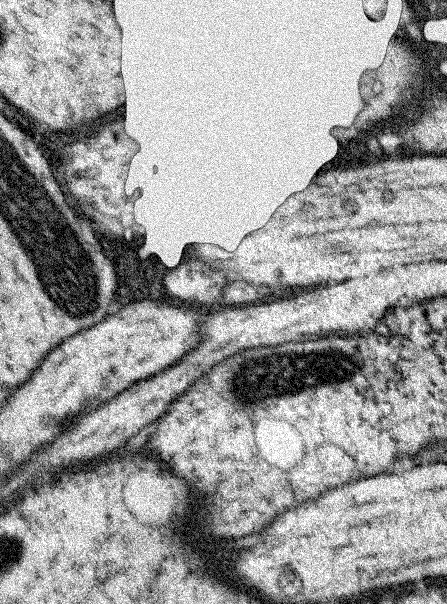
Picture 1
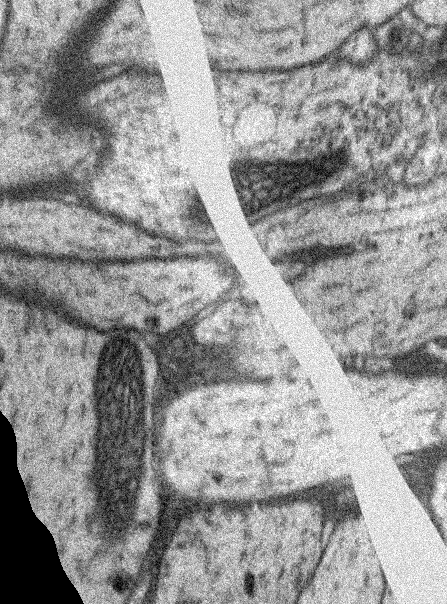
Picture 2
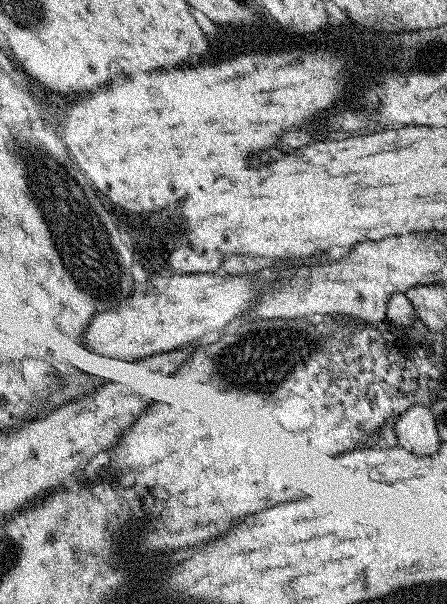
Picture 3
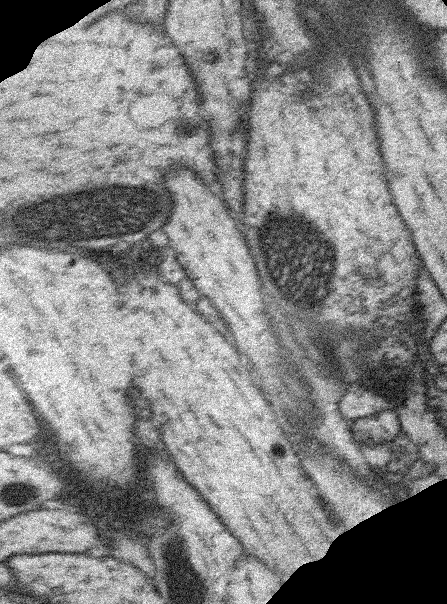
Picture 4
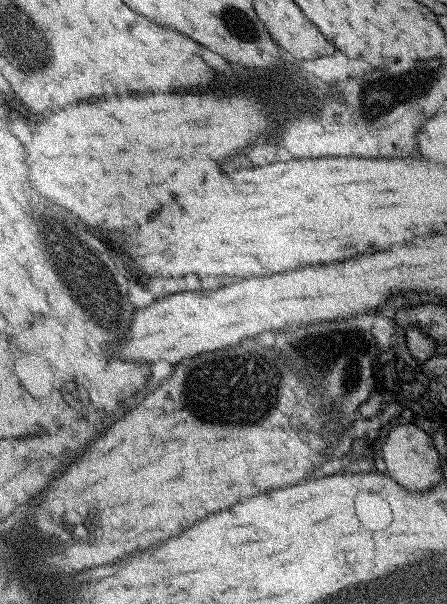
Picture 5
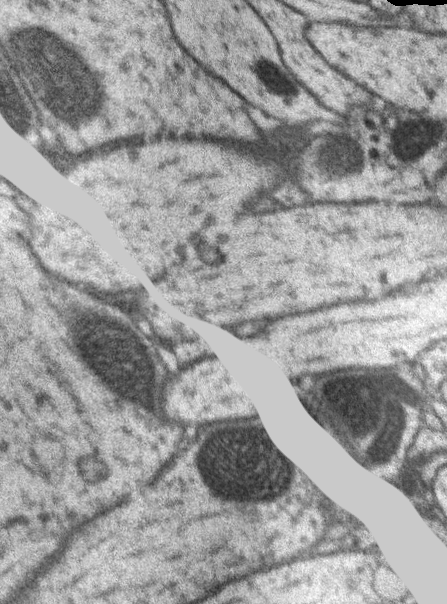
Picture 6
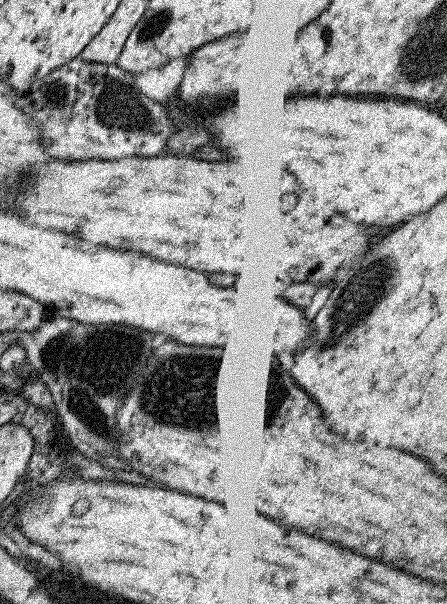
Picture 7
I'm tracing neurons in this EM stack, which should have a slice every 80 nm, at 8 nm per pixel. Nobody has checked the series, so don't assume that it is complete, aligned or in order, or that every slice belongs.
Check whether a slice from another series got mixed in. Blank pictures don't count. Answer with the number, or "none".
none

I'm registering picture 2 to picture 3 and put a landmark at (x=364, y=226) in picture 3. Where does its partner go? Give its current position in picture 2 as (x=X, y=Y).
(x=392, y=265)

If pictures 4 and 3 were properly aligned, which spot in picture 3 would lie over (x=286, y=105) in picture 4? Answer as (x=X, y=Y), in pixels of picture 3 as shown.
(x=119, y=480)

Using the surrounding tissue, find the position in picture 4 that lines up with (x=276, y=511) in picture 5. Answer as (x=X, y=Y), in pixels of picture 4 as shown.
(x=414, y=203)

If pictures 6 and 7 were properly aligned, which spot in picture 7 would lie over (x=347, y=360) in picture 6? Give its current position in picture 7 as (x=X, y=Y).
(x=115, y=313)

